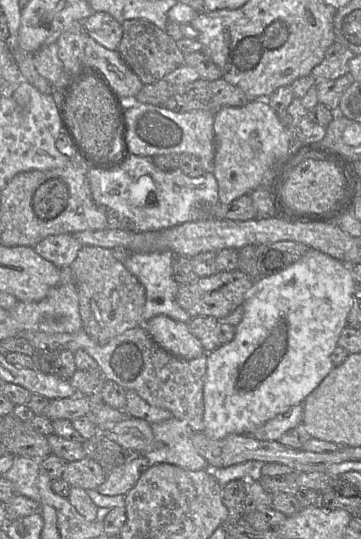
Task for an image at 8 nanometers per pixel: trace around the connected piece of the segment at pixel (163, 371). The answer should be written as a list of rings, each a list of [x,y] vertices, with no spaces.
[[[144,325],[129,329],[104,345],[96,343],[83,329],[76,333],[55,334],[28,331],[17,337],[25,338],[36,351],[86,351],[96,361],[107,380],[117,383],[125,390],[134,390],[150,405],[170,411],[173,417],[185,421],[193,431],[204,431],[203,381],[206,354],[191,360],[180,359],[160,347]]]

